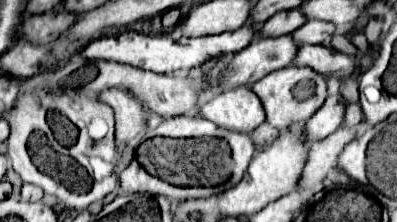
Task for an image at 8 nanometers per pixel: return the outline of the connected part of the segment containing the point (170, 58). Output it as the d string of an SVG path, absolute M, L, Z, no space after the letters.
M250 24L234 30L234 32L224 32L218 36L206 36L206 38L180 38L180 40L172 40L166 36L148 36L142 32L124 32L118 36L110 36L110 38L98 38L94 42L90 42L80 56L86 60L114 60L114 62L122 62L122 64L130 64L142 70L150 70L150 72L160 72L160 74L172 74L176 70L192 70L198 68L200 64L206 64L210 60L216 60L218 56L226 56L226 54L234 54L240 52L242 48L246 48L250 44L250 40L254 38L254 28Z

